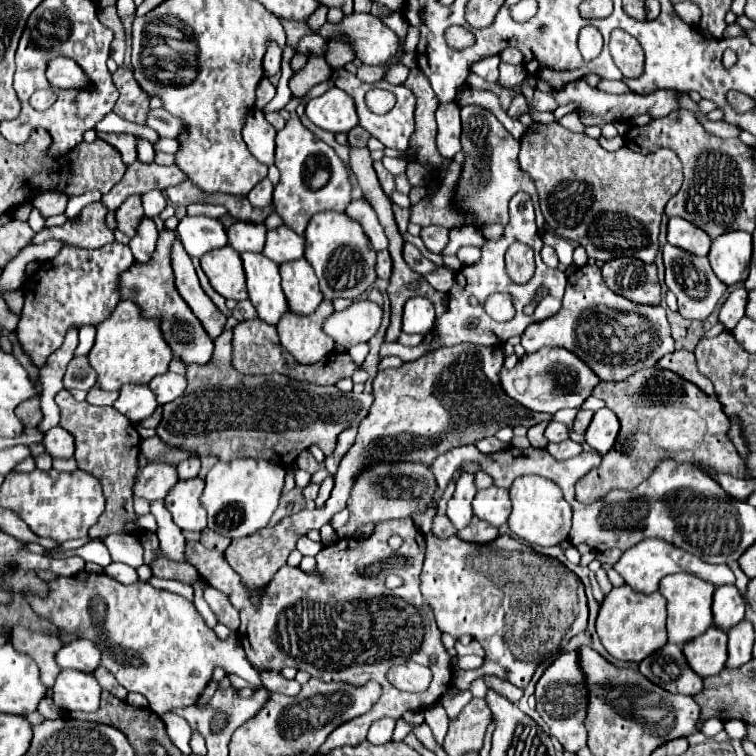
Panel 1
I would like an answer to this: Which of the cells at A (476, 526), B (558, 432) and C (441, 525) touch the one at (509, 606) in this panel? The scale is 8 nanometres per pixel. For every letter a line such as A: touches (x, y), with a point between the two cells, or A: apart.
A: touches (476, 543)
B: apart
C: touches (442, 538)

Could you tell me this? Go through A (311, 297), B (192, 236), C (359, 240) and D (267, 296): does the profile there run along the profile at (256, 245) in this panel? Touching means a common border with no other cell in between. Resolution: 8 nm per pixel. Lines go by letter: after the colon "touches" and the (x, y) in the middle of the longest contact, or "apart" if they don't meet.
A: apart
B: touches (226, 234)
C: apart
D: touches (251, 251)

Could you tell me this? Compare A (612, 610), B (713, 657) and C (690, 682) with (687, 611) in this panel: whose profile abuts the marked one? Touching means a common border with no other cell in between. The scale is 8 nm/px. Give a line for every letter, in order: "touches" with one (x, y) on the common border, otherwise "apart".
A: touches (666, 612)
B: touches (696, 636)
C: touches (674, 644)

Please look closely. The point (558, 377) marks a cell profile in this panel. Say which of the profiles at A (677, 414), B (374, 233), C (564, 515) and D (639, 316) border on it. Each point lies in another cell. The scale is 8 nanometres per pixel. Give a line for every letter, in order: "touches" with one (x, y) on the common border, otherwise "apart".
A: touches (593, 387)
B: apart
C: apart
D: touches (573, 354)

